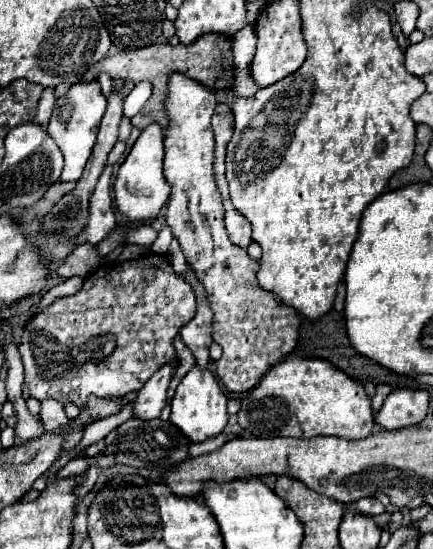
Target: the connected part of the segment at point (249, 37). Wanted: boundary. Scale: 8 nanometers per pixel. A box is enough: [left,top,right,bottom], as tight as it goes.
[234,26,256,68]

